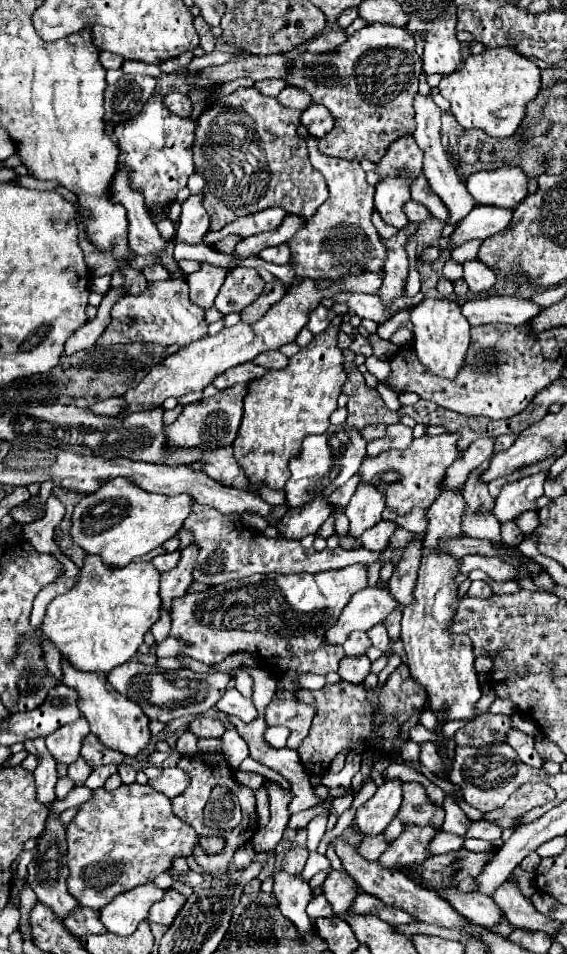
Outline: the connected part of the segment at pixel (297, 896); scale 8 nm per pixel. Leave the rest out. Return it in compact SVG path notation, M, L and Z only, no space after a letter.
M278 871L274 875L274 897L278 901L280 913L290 919L298 931L298 937L314 935L314 923L306 913L306 905L312 899L312 889L300 875L288 875Z

